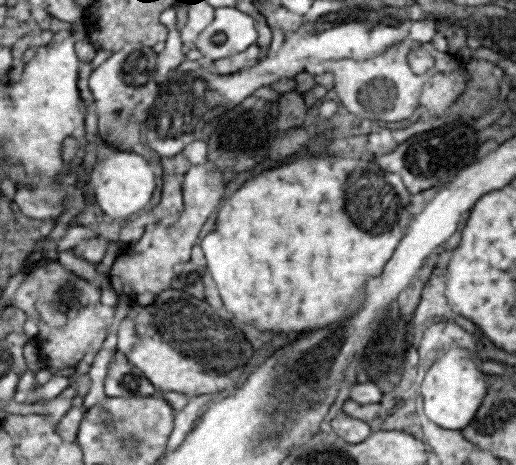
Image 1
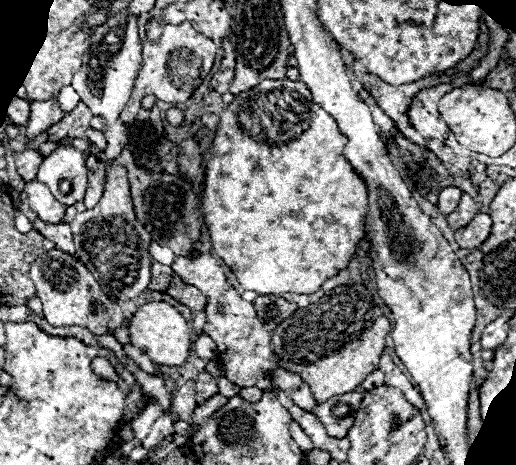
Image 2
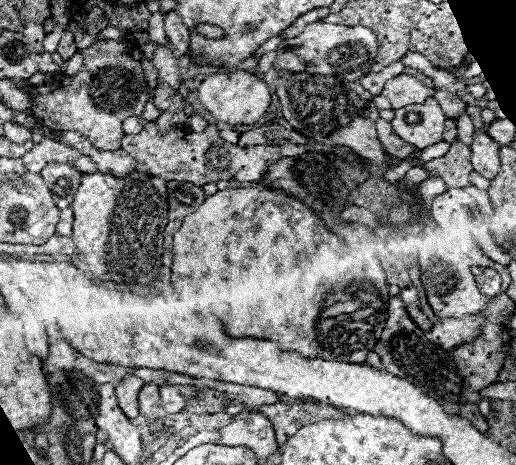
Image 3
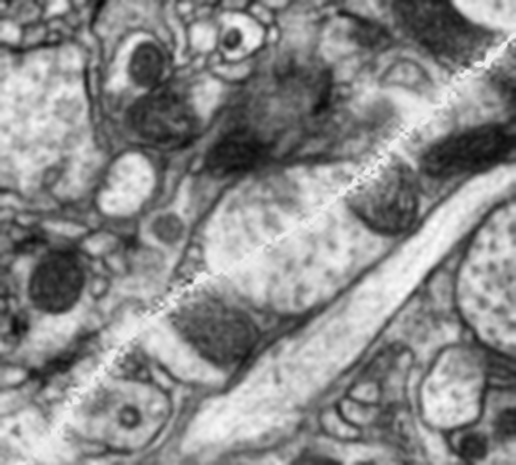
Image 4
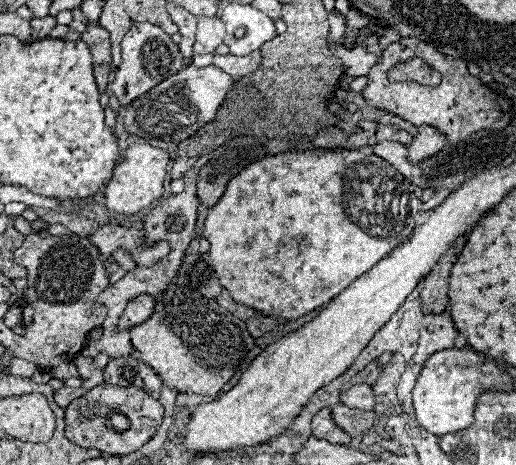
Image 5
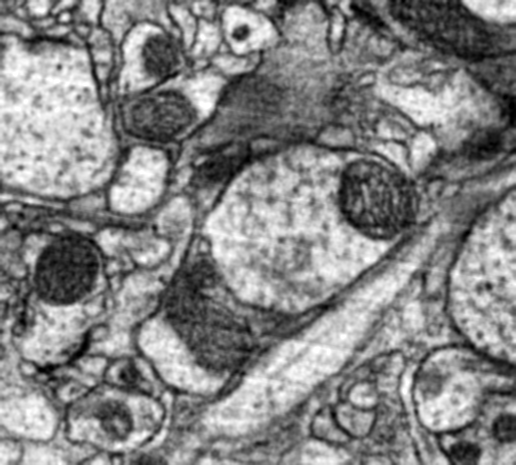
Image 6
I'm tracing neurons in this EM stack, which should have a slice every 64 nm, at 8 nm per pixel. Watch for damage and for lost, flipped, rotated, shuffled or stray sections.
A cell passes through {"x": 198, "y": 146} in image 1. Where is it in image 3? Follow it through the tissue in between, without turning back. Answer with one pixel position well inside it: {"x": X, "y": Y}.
{"x": 290, "y": 150}

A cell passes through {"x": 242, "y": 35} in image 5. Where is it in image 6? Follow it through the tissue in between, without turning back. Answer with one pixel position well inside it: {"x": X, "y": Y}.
{"x": 247, "y": 32}

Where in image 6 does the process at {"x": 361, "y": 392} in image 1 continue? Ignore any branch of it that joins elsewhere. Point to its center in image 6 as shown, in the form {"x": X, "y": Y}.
{"x": 363, "y": 395}

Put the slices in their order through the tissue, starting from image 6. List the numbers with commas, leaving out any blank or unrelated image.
6, 5, 4, 3, 2, 1

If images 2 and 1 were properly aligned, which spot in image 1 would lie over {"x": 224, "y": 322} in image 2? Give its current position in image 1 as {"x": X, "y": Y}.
{"x": 162, "y": 239}

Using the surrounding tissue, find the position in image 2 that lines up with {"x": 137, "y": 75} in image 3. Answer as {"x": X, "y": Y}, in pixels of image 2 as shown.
{"x": 209, "y": 421}

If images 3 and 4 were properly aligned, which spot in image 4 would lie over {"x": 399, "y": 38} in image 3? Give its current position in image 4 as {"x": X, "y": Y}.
{"x": 155, "y": 11}

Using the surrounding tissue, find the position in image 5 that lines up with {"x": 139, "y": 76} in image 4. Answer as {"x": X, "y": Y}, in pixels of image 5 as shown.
{"x": 146, "y": 70}

